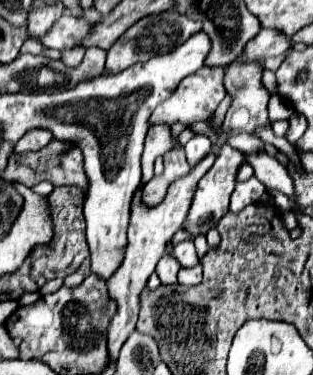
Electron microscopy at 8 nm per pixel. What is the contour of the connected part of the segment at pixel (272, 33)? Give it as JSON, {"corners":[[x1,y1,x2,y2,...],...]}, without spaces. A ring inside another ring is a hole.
{"corners":[[261,29,255,39,251,39,243,51,241,57,269,57,269,55,281,55,291,49,291,41,287,35,283,35,277,29]]}

